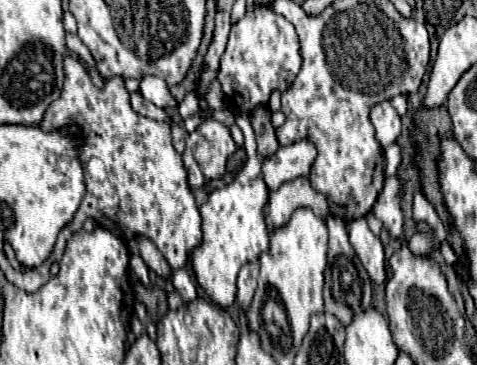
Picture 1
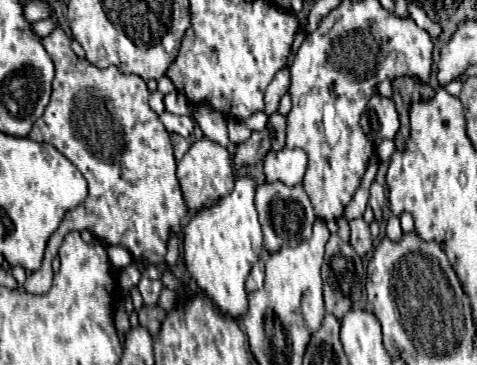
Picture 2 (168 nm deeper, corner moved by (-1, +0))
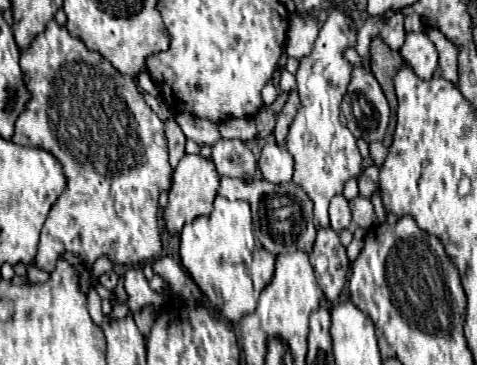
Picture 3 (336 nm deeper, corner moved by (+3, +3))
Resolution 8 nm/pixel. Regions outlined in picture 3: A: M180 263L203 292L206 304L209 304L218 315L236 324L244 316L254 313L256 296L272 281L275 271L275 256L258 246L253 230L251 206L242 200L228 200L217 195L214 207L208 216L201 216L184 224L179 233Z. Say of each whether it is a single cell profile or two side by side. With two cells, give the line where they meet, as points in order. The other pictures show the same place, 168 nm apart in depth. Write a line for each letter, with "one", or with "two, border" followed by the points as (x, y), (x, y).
A: two, border (257, 247), (252, 251), (252, 261), (250, 264), (250, 278), (256, 295)

